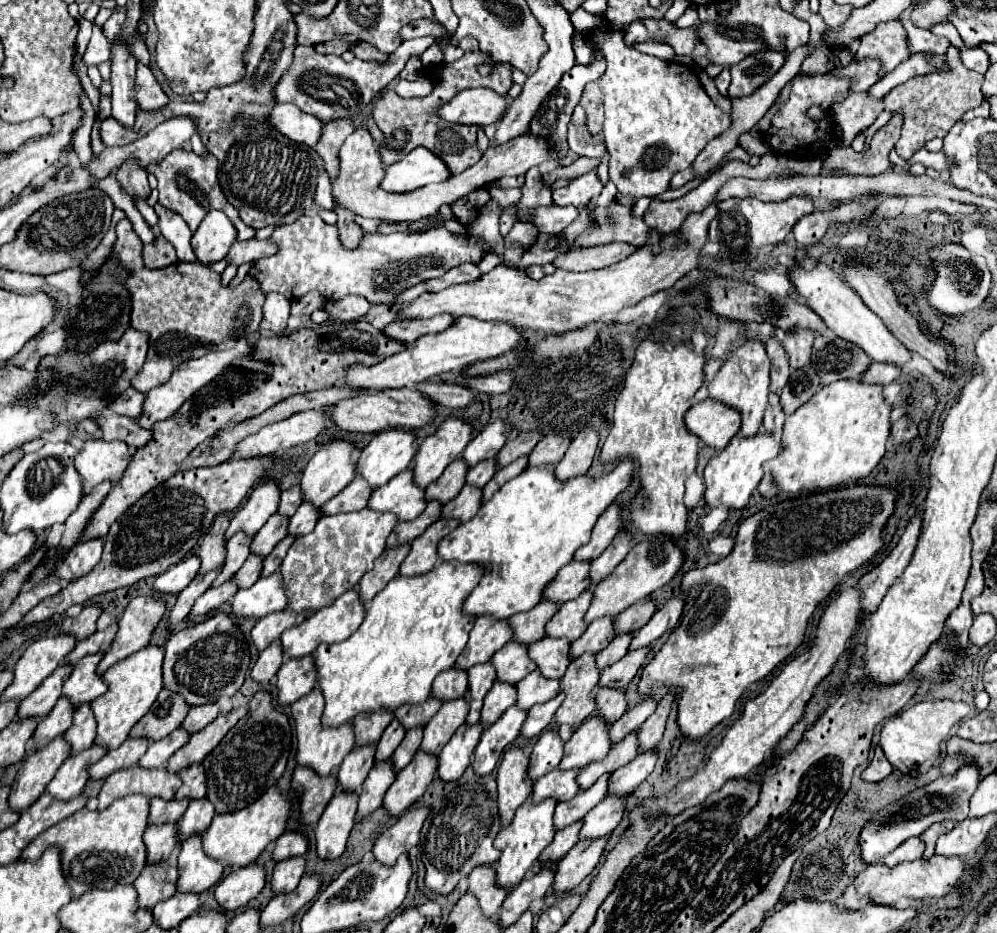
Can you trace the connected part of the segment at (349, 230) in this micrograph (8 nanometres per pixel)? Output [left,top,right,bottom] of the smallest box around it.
[335,208,363,248]

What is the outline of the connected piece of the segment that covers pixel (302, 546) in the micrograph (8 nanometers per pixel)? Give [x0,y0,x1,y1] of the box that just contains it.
[279,508,397,612]

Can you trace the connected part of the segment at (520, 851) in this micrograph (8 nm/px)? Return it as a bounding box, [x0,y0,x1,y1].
[495,798,557,888]

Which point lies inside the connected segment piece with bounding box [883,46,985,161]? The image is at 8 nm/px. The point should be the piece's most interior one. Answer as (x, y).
(932, 104)

